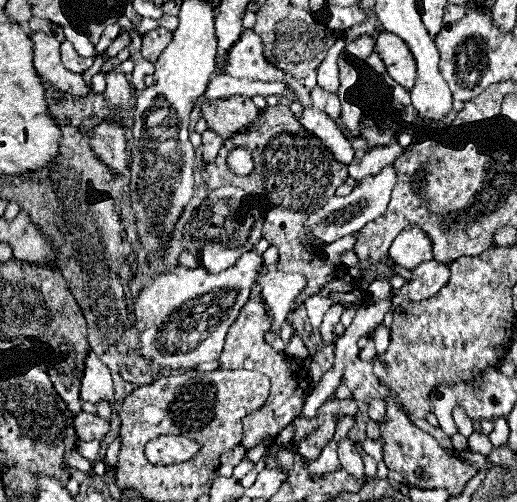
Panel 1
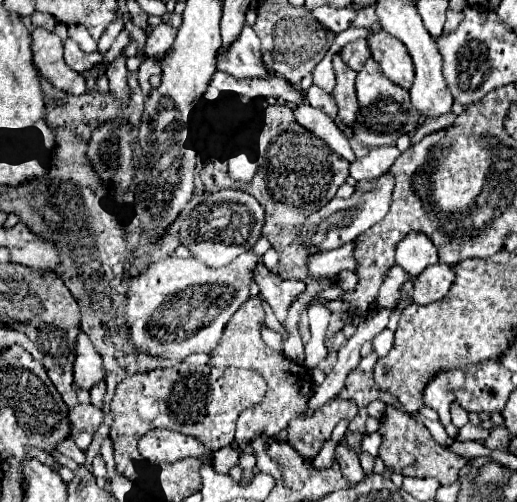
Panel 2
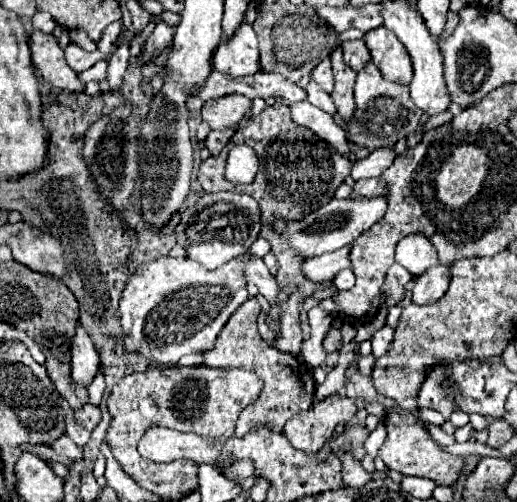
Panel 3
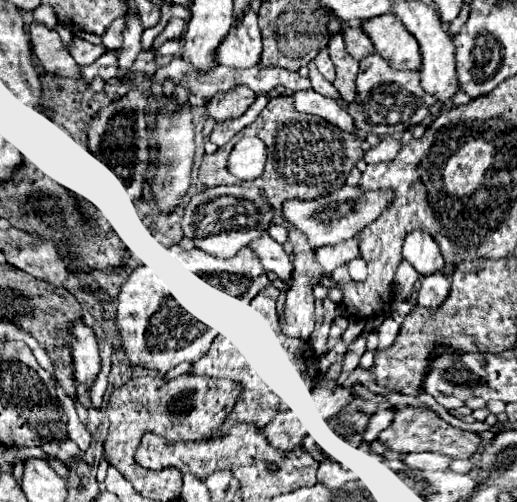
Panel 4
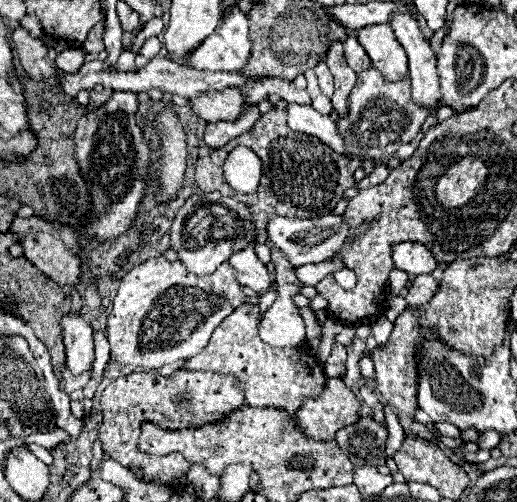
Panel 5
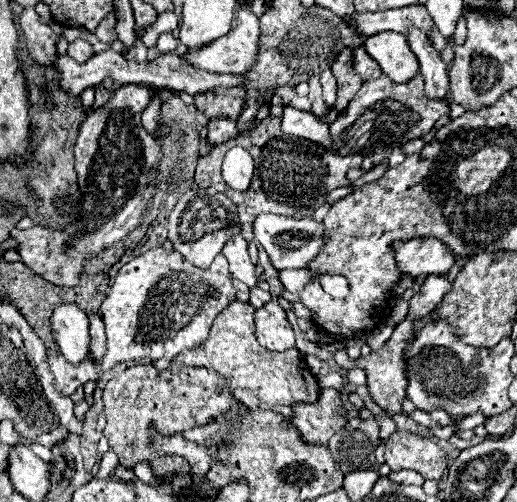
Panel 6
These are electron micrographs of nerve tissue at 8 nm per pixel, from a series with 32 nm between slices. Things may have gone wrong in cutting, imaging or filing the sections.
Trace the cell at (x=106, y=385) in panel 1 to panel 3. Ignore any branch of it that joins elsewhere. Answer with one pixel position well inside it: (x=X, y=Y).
(x=86, y=363)

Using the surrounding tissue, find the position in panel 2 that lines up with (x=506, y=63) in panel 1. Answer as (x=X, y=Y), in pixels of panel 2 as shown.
(x=509, y=66)

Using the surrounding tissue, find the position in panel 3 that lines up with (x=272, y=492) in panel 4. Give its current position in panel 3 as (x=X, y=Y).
(x=295, y=490)

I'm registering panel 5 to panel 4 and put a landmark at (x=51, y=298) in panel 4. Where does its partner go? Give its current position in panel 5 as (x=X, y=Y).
(x=56, y=296)

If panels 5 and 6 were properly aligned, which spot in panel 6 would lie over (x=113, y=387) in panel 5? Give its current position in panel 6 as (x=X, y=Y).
(x=115, y=383)

